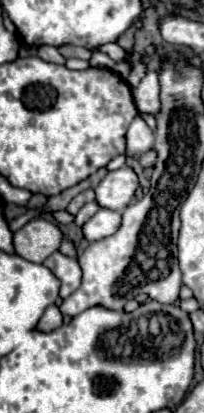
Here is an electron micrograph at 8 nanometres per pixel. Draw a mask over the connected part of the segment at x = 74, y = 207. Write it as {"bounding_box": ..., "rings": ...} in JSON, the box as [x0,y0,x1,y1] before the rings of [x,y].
{"bounding_box":[66,189,94,215],"rings":[[[86,189],[86,191],[78,193],[78,195],[70,201],[70,205],[66,207],[66,211],[72,213],[72,215],[76,215],[78,209],[80,209],[84,203],[90,203],[90,201],[94,201],[94,191],[92,191],[92,189]]]}

